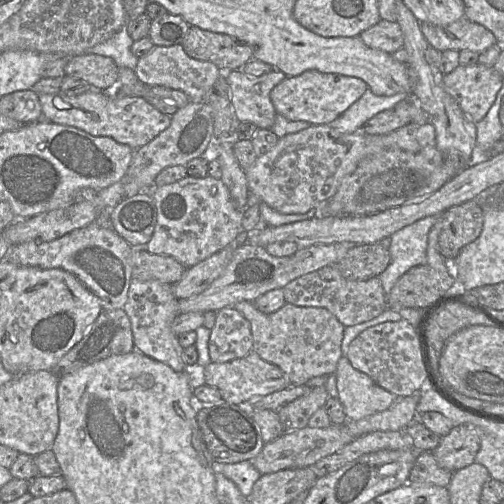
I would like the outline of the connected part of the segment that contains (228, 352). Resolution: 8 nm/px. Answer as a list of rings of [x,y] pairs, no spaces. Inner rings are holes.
[[[232,307],[216,312],[208,350],[212,362],[224,363],[248,355],[253,348],[249,321]]]

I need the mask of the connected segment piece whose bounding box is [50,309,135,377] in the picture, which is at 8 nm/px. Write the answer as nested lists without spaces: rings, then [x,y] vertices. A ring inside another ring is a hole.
[[[102,309],[83,338],[50,371],[57,377],[63,377],[109,356],[127,354],[134,349],[131,323],[125,311]]]

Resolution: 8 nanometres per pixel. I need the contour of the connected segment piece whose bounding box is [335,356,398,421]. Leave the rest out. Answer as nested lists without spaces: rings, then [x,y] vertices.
[[[342,356],[335,371],[338,400],[343,404],[348,421],[358,421],[390,408],[398,396],[377,385],[367,374],[355,369],[349,359]]]

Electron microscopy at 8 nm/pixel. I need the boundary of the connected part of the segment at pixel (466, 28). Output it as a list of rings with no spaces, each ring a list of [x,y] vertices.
[[[466,18],[447,26],[420,23],[420,29],[428,44],[440,52],[468,50],[480,54],[497,43],[491,31]]]

